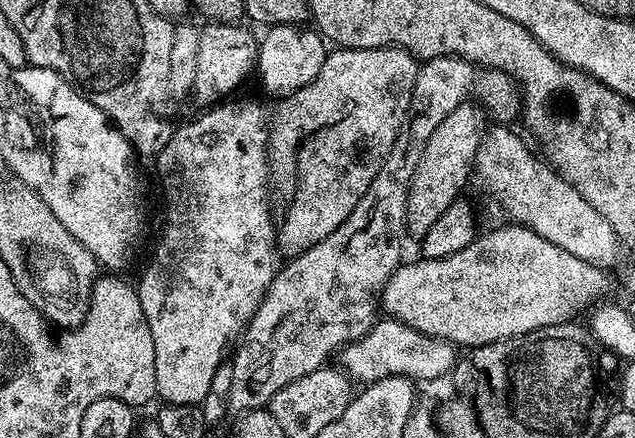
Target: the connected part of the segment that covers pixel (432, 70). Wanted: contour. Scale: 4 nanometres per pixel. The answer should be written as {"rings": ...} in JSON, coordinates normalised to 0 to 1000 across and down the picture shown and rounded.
{"rings":[[[698,123],[694,132],[676,132],[663,148],[661,171],[649,212],[649,247],[643,274],[630,295],[627,320],[620,320],[614,356],[602,374],[595,402],[589,402],[583,429],[576,429],[576,438],[564,457],[557,484],[551,484],[551,493],[545,493],[540,511],[526,521],[526,530],[520,530],[513,548],[449,596],[436,614],[413,694],[384,747],[381,769],[370,792],[372,811],[362,817],[365,856],[359,925],[367,938],[383,941],[420,929],[431,895],[444,895],[450,877],[463,877],[463,868],[488,858],[488,849],[506,842],[515,829],[510,824],[521,808],[523,815],[534,811],[543,790],[564,779],[565,772],[575,772],[586,756],[586,747],[595,733],[595,683],[603,674],[605,653],[614,639],[614,630],[633,598],[630,550],[635,548],[636,534],[639,537],[643,441],[649,429],[652,402],[665,374],[683,297],[690,292],[690,283],[696,283],[696,274],[702,274],[702,265],[709,265],[709,256],[715,256],[715,247],[726,242],[745,212],[751,176],[751,153],[732,132]]]}

